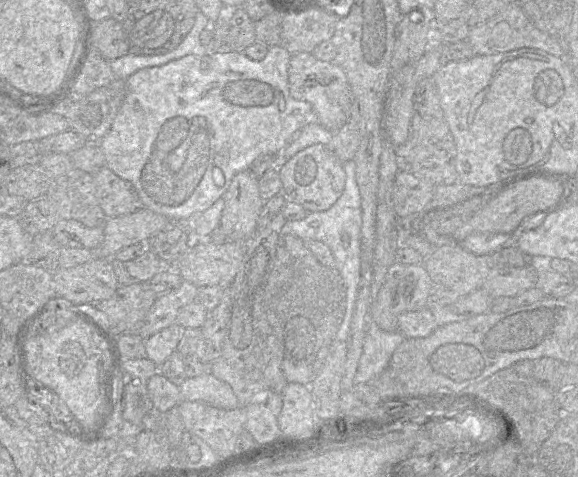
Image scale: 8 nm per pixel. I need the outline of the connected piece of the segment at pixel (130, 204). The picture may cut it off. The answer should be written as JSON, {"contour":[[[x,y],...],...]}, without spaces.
{"contour":[[[107,166],[93,175],[93,181],[95,196],[106,217],[117,217],[144,208],[133,184]]]}

